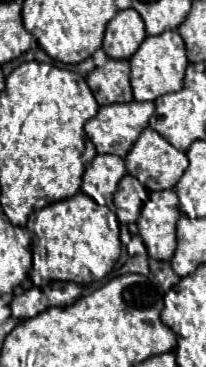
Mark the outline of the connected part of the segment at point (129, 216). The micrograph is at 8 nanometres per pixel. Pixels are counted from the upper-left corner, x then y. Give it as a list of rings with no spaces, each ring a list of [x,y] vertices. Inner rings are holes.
[[[129,174],[119,182],[113,202],[115,202],[117,220],[121,224],[137,222],[145,194],[147,194],[147,190],[139,184],[139,180]]]

